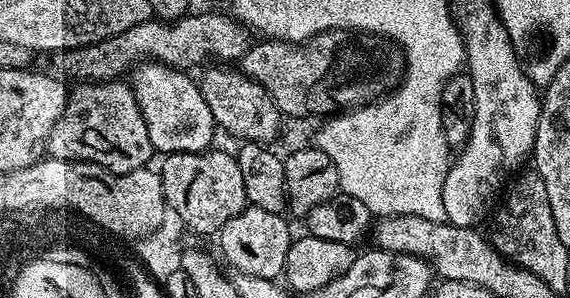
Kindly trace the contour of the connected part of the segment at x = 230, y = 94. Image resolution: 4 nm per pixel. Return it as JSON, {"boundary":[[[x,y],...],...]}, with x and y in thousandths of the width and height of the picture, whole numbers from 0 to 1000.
{"boundary":[[[375,215],[361,232],[368,228],[370,235],[358,238],[354,262],[351,258],[351,285],[358,336],[372,372],[377,426],[388,446],[391,436],[393,446],[418,463],[419,480],[481,483],[495,436],[498,386],[489,376],[486,349],[468,322],[467,299],[425,245],[423,232],[398,228],[389,215]]]}

